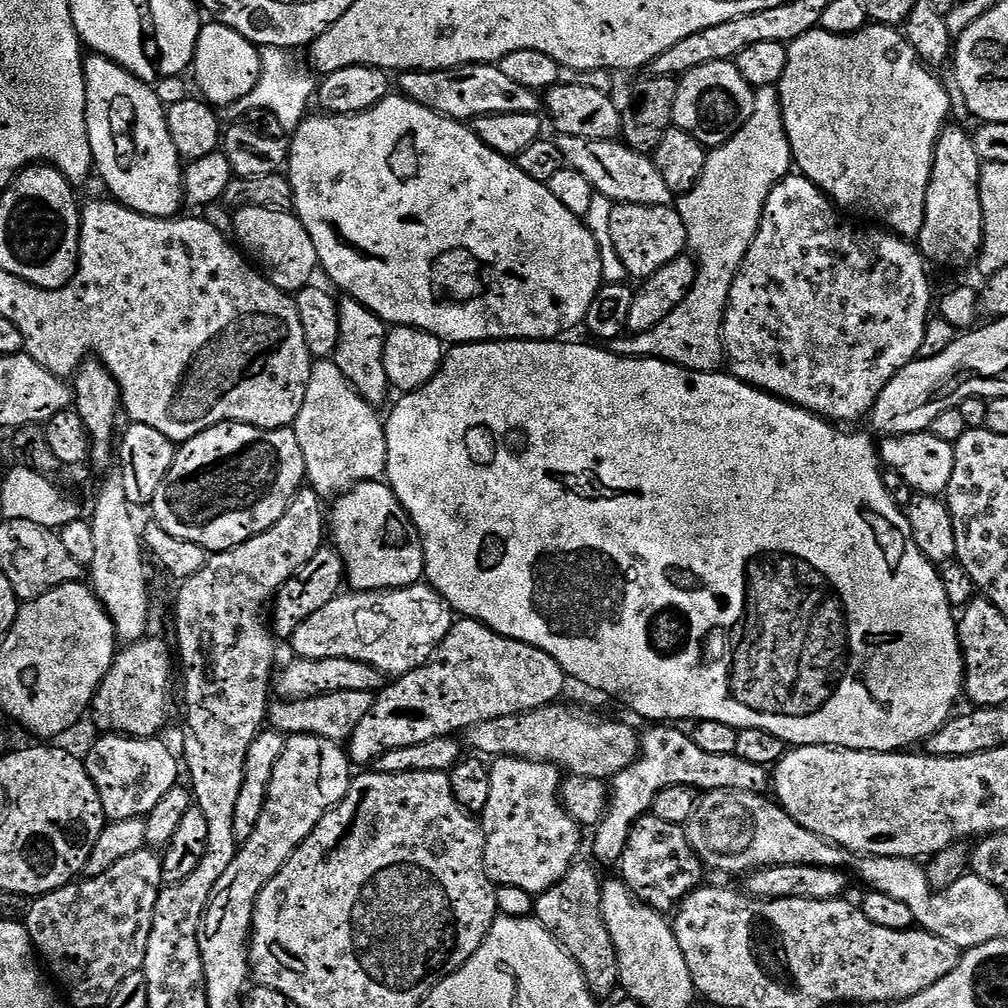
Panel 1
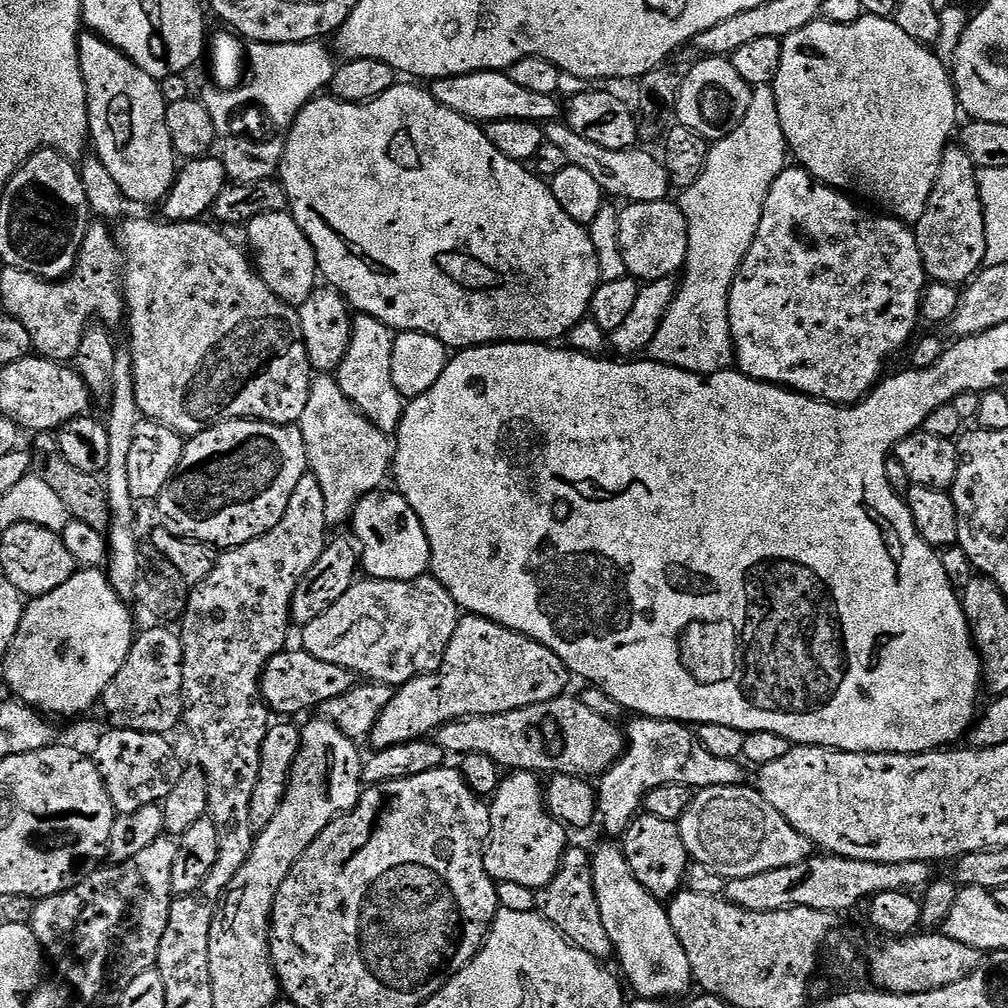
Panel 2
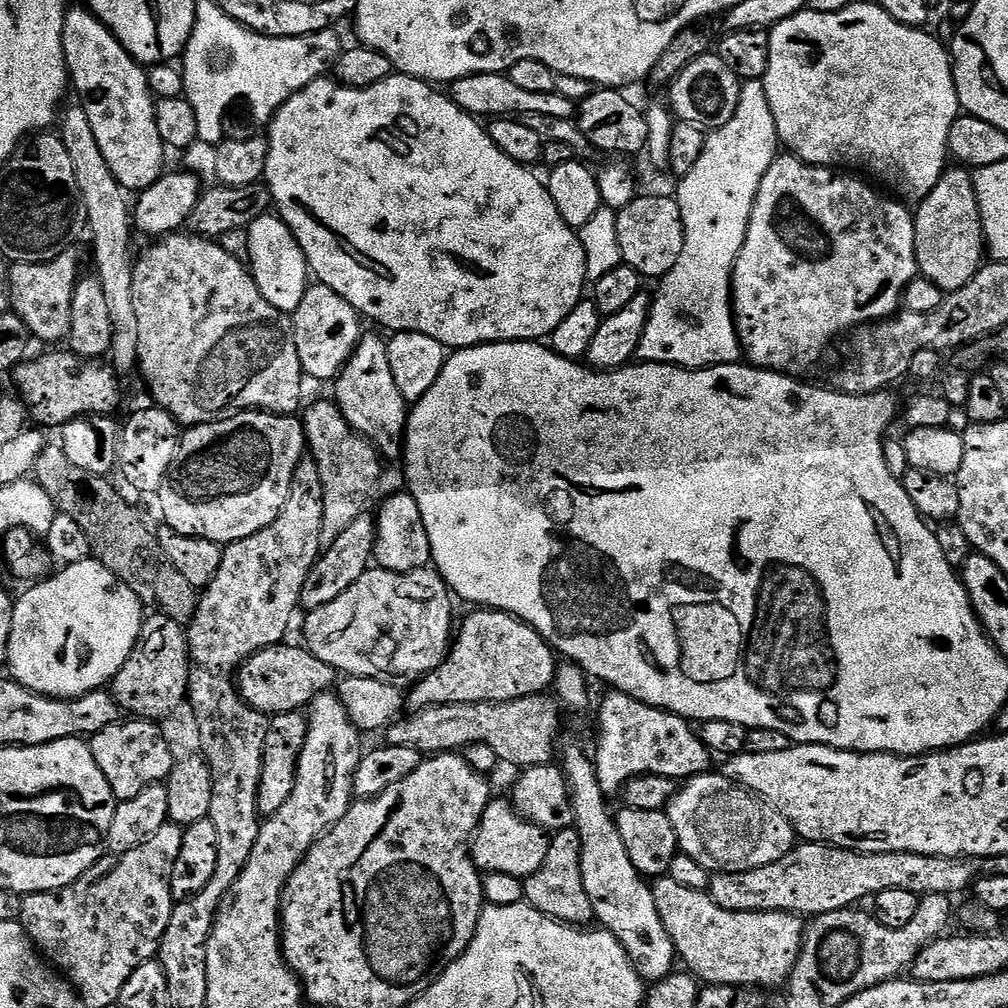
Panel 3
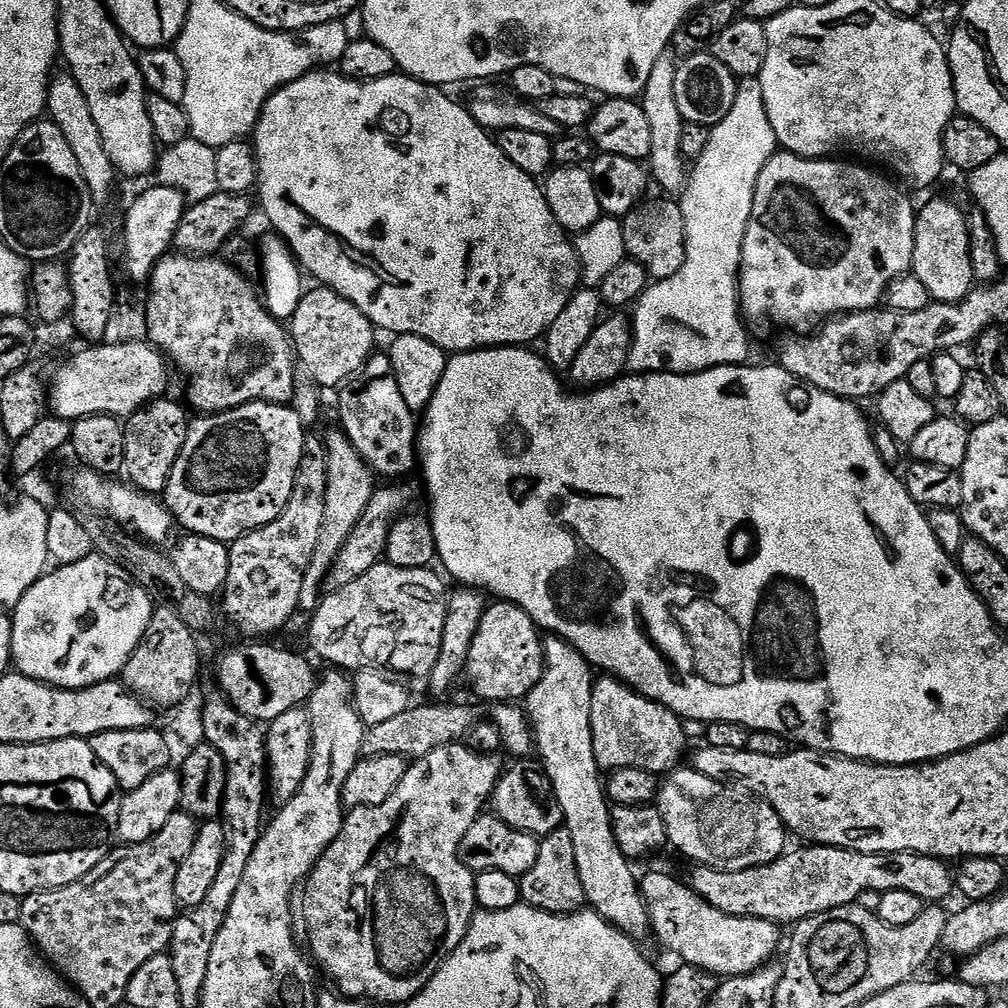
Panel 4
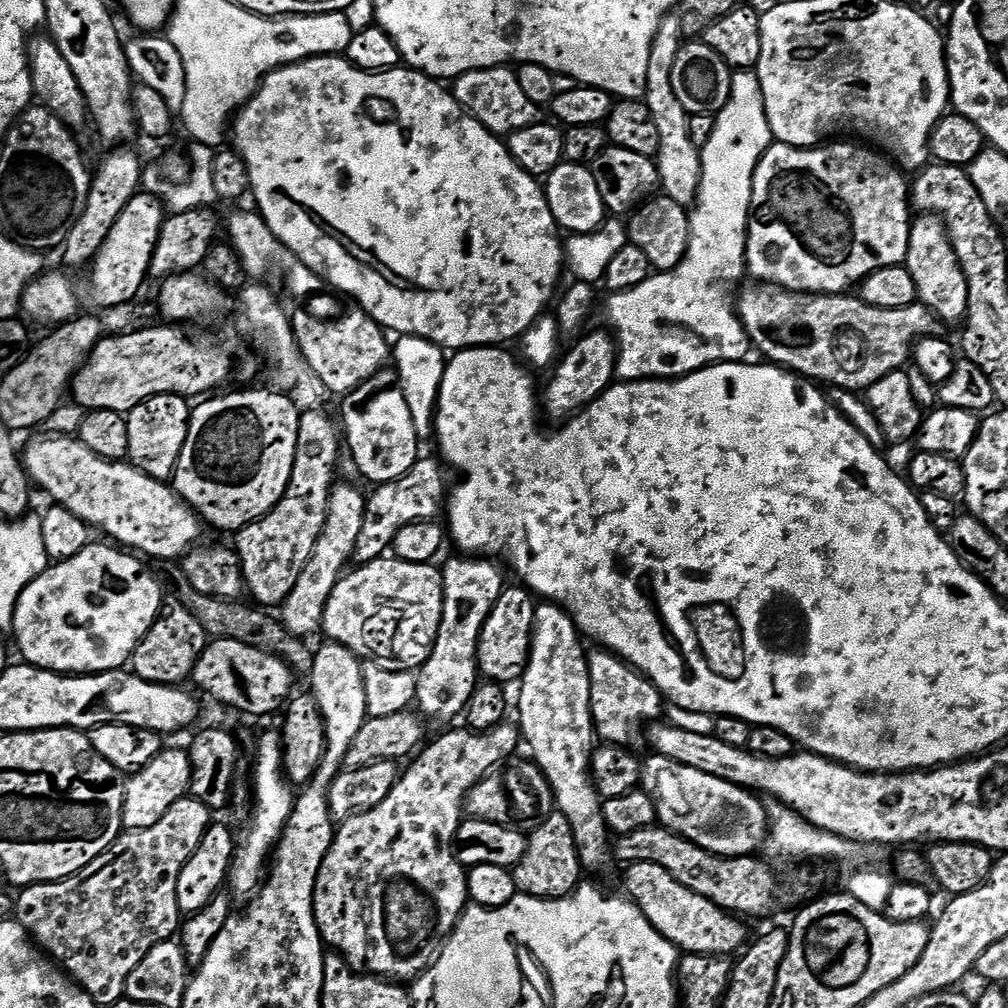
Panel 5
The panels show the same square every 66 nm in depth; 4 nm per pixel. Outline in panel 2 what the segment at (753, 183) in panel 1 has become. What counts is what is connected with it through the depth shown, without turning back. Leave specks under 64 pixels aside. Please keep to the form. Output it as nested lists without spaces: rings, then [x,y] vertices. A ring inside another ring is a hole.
[[[758,84],[752,88],[752,97],[748,103],[748,111],[744,113],[739,124],[723,136],[722,139],[715,141],[709,147],[708,157],[704,163],[704,169],[701,170],[700,176],[694,183],[688,185],[683,189],[682,198],[679,197],[678,203],[681,210],[684,212],[684,217],[688,223],[688,259],[685,260],[682,269],[682,277],[679,281],[676,296],[672,299],[672,304],[668,307],[668,312],[664,315],[664,320],[660,323],[660,328],[657,329],[656,335],[648,341],[646,345],[646,352],[651,359],[655,360],[657,364],[667,364],[670,360],[676,360],[674,366],[681,368],[687,372],[699,372],[707,374],[710,372],[719,372],[727,369],[734,360],[734,349],[732,347],[732,336],[728,333],[728,291],[732,289],[732,281],[736,279],[737,272],[740,271],[740,264],[744,261],[744,255],[748,253],[748,247],[752,244],[752,239],[756,237],[756,227],[760,221],[760,212],[764,208],[764,195],[768,193],[768,187],[774,182],[774,178],[786,167],[784,161],[784,152],[786,156],[786,141],[784,139],[784,131],[780,125],[778,118],[778,110],[775,104],[775,94],[773,92],[772,84]]]

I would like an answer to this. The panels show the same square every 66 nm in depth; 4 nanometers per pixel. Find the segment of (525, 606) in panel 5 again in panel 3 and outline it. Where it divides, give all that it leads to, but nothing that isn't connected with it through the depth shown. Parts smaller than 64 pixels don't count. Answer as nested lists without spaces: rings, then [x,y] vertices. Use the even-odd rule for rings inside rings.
[[[490,608],[472,610],[465,618],[460,633],[457,636],[455,633],[440,667],[413,683],[416,685],[413,686],[412,693],[407,693],[406,704],[409,709],[419,710],[431,708],[433,704],[497,704],[527,696],[539,696],[553,687],[558,667],[557,659],[554,659],[553,650],[547,642],[518,617],[505,612],[493,612]]]

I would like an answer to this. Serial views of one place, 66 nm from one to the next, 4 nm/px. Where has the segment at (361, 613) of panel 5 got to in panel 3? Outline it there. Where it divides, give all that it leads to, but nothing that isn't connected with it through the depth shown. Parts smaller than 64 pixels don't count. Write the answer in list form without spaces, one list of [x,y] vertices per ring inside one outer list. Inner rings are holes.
[[[372,566],[350,586],[350,590],[305,615],[308,617],[304,620],[303,643],[308,651],[345,677],[365,676],[385,682],[400,682],[403,676],[423,678],[440,667],[450,647],[451,599],[453,597],[444,579],[428,568],[420,568],[417,572],[387,572],[385,568]]]

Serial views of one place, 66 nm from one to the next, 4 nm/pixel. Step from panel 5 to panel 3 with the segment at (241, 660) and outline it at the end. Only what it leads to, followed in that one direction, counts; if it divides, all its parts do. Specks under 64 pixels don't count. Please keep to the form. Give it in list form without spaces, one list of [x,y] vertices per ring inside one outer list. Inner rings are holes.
[[[281,642],[254,653],[238,669],[241,700],[254,711],[263,712],[269,717],[307,709],[314,697],[329,691],[338,680],[336,669],[322,662],[322,658],[308,651],[307,647],[295,648],[288,643]]]

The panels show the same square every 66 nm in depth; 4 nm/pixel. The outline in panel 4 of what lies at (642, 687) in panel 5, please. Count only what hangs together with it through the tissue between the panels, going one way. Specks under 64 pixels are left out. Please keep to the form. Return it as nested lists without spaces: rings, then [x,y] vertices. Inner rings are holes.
[[[600,674],[592,681],[590,730],[594,758],[601,770],[641,768],[657,774],[667,773],[681,763],[685,721],[666,706],[644,696],[617,676]]]

